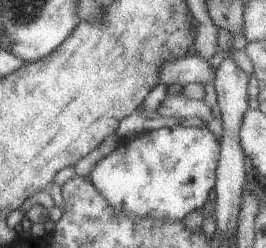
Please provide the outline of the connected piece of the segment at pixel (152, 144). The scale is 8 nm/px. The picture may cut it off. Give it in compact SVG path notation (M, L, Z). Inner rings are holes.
M180 125L162 127L126 139L98 160L85 178L110 207L129 218L146 216L178 221L208 202L215 186L218 158L219 143L210 130Z

